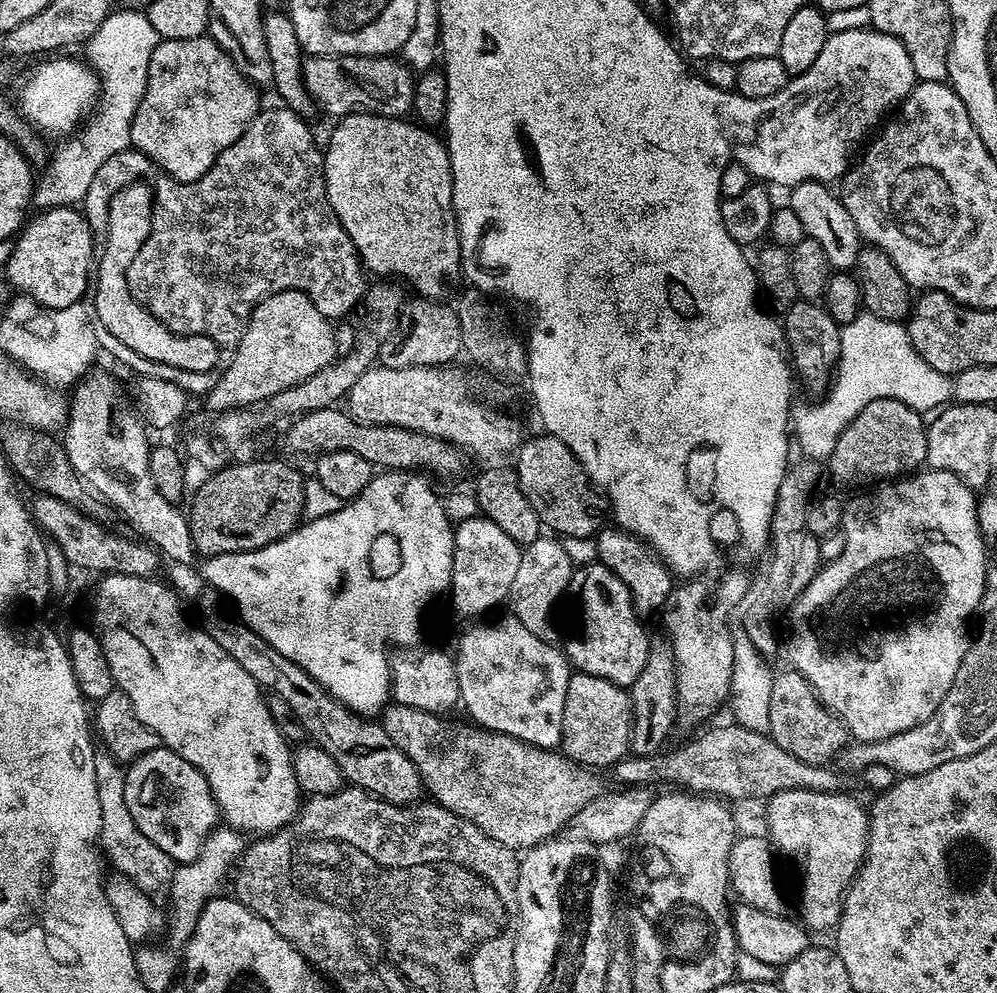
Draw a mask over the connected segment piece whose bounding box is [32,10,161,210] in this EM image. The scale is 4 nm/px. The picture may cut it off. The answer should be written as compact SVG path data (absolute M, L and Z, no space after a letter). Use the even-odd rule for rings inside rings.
M109 11L102 26L98 26L86 42L86 60L98 81L98 103L94 108L96 120L89 119L89 124L85 123L79 129L80 133L77 131L68 138L73 140L66 141L57 150L52 160L52 188L48 184L37 183L32 193L32 204L38 206L37 209L79 205L102 162L106 162L106 158L114 158L114 154L129 151L132 119L144 97L150 58L161 39L143 11L116 11Z

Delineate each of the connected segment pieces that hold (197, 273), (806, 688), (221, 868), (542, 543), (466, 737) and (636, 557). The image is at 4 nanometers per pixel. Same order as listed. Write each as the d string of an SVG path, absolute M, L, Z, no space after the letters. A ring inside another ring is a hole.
M287 106L279 107L272 108L269 112L267 110L257 112L256 117L248 124L248 128L238 138L238 142L234 142L229 148L222 150L222 154L218 154L214 166L210 166L210 170L206 170L206 174L202 174L202 178L190 182L192 188L182 188L180 180L176 180L176 188L172 188L172 184L164 184L164 188L160 188L160 204L164 204L164 200L176 200L176 196L180 196L180 200L184 200L184 216L168 216L168 220L156 220L156 232L150 230L149 234L150 248L156 252L143 250L131 263L128 270L130 294L154 318L160 319L166 327L176 333L208 335L220 350L235 349L236 344L242 338L244 327L248 325L248 319L252 317L256 304L259 300L266 299L272 292L281 292L291 288L296 288L299 292L307 292L321 314L336 322L339 321L339 316L346 315L355 304L357 307L363 301L366 291L366 279L364 280L366 269L360 263L358 250L354 246L350 234L346 234L346 230L340 224L340 219L336 217L328 201L324 184L324 152L321 145L320 148L316 145L311 130L304 125L307 123L298 113L293 112Z
M795 670L777 671L772 677L770 690L770 726L768 732L772 740L802 762L814 765L827 765L831 756L836 756L849 743L847 728L833 712L828 711L815 690L802 674Z
M220 826L213 829L204 840L195 860L188 864L177 865L173 869L168 887L170 906L173 912L170 920L170 934L178 944L185 943L192 936L197 919L201 916L201 910L205 908L208 901L217 899L221 895L220 890L227 874L229 877L231 864L243 855L245 847L246 840L241 833L235 828Z
M542 534L534 542L523 545L518 570L514 573L514 582L508 591L507 607L512 607L509 608L511 615L522 622L530 634L538 634L538 638L549 642L555 641L558 632L554 627L554 609L569 591L573 580L574 565L570 554L566 554L563 539L552 534Z
M395 702L389 703L383 709L383 716L382 725L386 734L420 772L427 795L432 795L429 797L446 810L478 826L478 830L482 830L501 849L527 850L535 844L555 837L563 829L560 828L563 824L573 823L582 806L602 794L600 780L596 777L599 775L585 768L583 764L569 760L559 751L535 748L533 744L515 740L513 736L490 732L479 726L447 728L437 713L414 710L410 706L402 706Z
M605 526L596 533L596 560L604 564L630 590L632 607L641 617L651 612L659 613L672 595L674 577L664 561L640 539L639 536L621 530L616 526ZM612 527L612 528L611 528Z

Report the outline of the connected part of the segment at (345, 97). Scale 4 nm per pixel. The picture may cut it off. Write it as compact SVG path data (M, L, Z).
M315 56L305 61L304 84L313 99L335 118L360 109L384 117L402 118L412 109L415 75L392 56Z

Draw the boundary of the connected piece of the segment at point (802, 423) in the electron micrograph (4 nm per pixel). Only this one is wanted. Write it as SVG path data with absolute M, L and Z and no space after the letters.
M861 312L853 322L841 327L840 358L834 379L831 381L824 398L825 400L817 408L811 408L810 405L804 404L801 408L800 405L793 407L790 413L790 420L794 425L795 443L796 440L800 443L800 448L804 451L803 455L807 459L817 462L824 462L829 459L835 448L835 443L838 442L839 436L846 430L851 420L859 414L864 406L869 405L875 399L897 399L898 402L912 407L914 411L922 413L932 406L947 405L952 400L952 382L949 377L934 370L918 355L909 340L907 327L903 323Z

